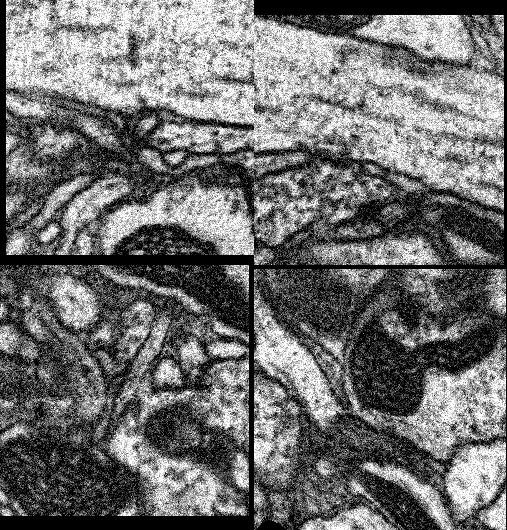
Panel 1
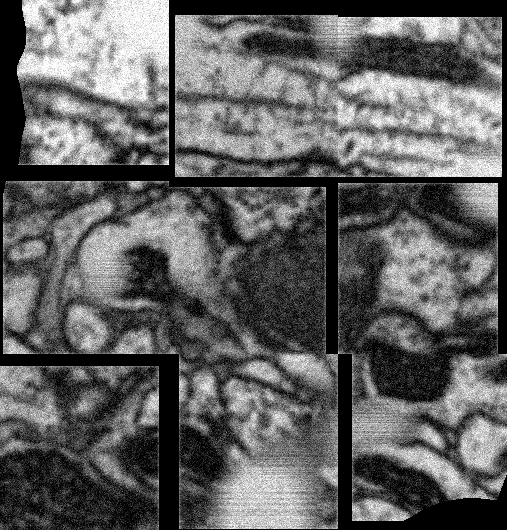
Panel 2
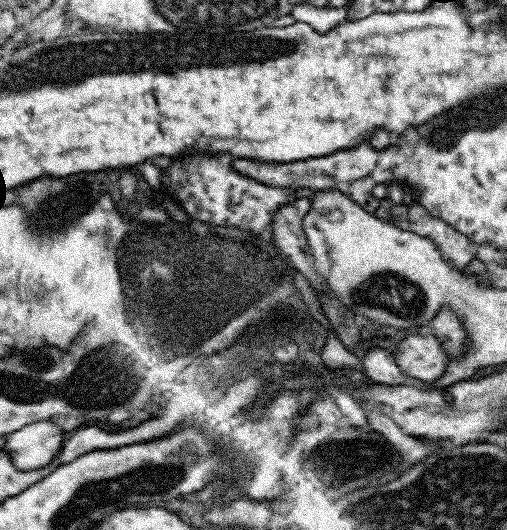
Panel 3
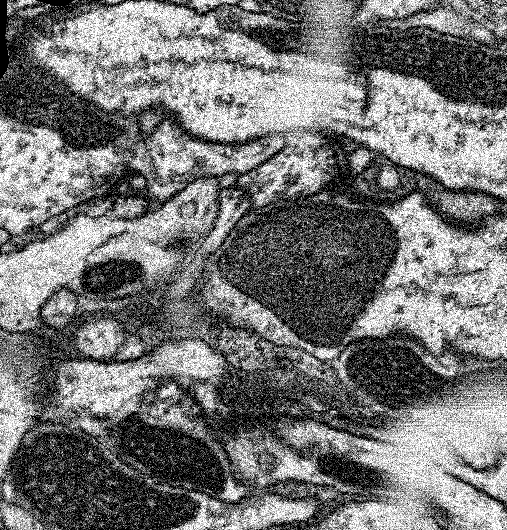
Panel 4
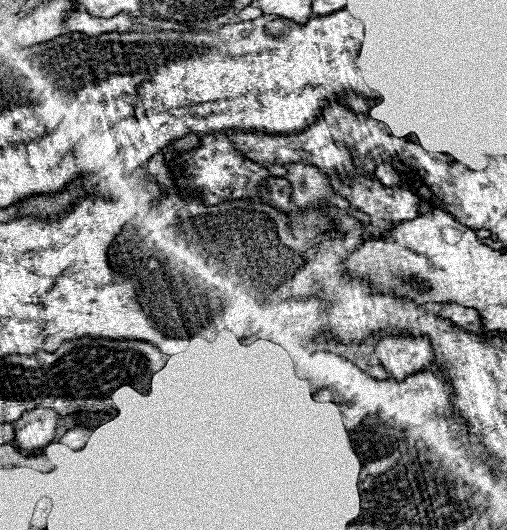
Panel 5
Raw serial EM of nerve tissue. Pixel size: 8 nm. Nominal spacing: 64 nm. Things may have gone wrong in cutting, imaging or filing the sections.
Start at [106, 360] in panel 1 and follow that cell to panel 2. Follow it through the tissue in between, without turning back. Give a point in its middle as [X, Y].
[79, 374]

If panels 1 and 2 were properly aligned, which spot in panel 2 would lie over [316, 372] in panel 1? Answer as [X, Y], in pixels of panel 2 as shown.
[328, 372]

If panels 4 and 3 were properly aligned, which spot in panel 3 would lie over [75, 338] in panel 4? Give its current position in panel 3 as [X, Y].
[440, 368]

